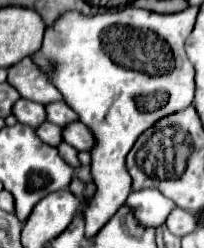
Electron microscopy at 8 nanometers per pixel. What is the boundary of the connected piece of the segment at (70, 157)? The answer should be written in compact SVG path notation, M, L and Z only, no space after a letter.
M60 144L58 146L58 152L62 154L62 158L74 168L74 170L78 170L80 168L80 160L78 160L78 150L76 148L72 148L72 146L68 146L68 144Z

